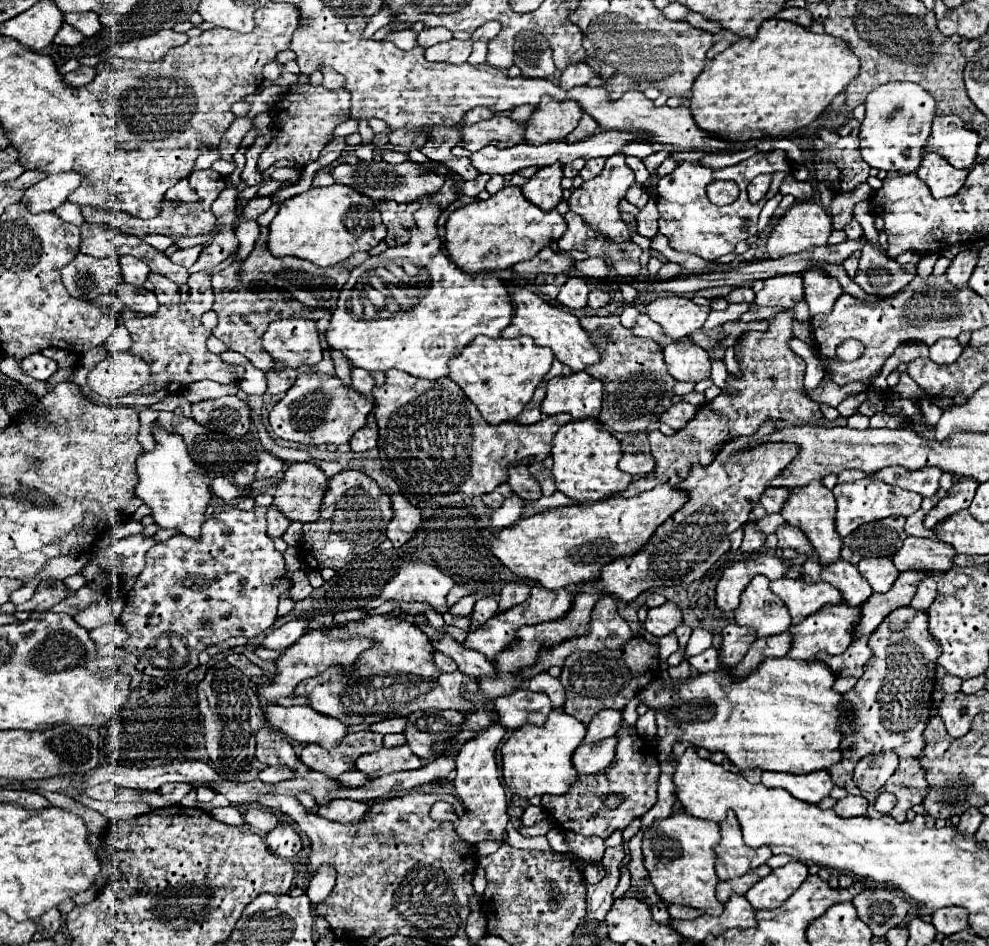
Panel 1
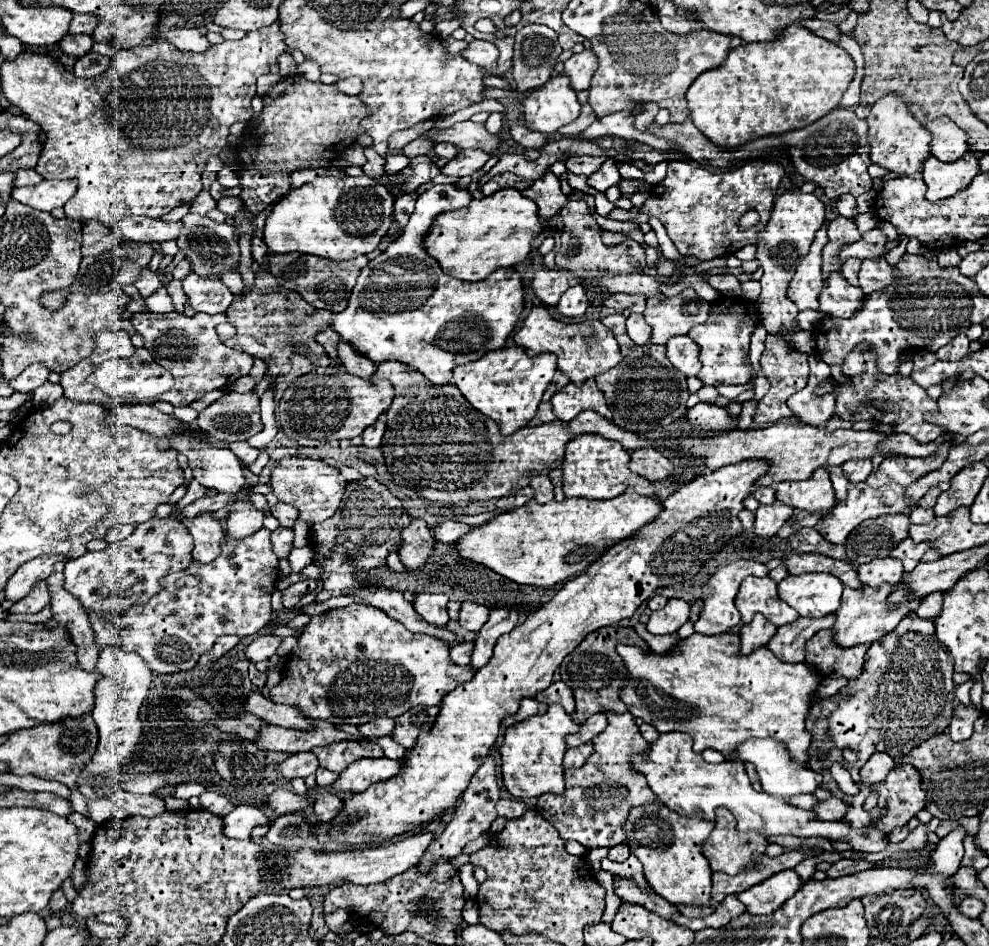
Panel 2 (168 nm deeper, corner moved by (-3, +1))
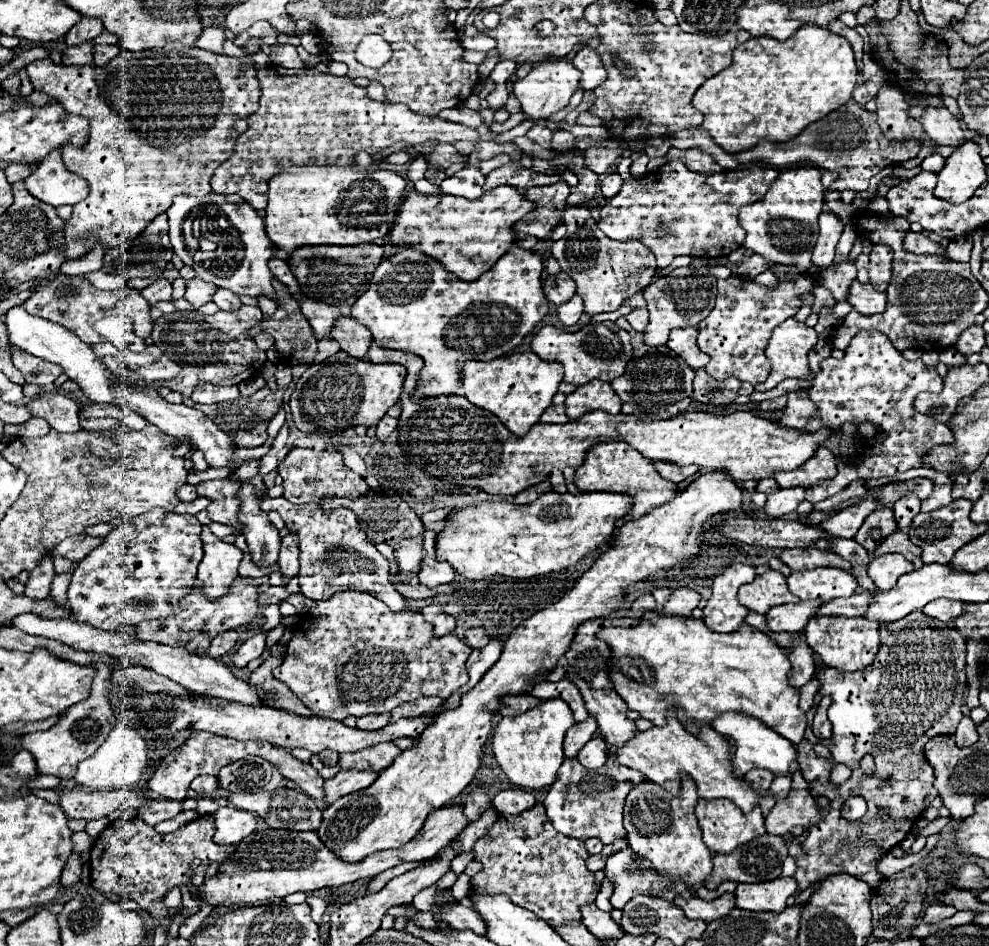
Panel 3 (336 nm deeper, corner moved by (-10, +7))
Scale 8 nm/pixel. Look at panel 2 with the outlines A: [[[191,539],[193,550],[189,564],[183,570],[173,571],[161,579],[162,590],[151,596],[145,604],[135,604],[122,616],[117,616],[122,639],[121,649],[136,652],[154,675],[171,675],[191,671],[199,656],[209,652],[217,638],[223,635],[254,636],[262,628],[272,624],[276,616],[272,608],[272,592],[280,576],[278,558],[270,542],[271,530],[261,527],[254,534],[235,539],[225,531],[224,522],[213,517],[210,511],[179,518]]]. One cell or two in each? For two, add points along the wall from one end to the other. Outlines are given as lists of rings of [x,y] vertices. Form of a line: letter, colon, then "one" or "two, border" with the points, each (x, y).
A: two, border (225, 532), (219, 544), (220, 552), (215, 557), (208, 562), (193, 558)

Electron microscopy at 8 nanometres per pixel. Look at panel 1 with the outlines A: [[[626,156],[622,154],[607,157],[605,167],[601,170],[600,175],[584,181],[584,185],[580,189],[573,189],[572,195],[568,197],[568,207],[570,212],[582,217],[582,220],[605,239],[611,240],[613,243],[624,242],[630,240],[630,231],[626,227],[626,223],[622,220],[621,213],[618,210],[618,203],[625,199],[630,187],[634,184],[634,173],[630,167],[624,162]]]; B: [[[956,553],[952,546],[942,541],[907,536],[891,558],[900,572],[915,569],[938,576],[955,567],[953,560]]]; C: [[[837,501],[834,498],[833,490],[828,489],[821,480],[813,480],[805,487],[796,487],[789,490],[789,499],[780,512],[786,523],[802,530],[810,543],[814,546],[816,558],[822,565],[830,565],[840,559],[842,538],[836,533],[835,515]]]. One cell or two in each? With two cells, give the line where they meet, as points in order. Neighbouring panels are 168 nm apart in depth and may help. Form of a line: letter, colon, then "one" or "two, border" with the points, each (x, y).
A: one
B: one
C: one

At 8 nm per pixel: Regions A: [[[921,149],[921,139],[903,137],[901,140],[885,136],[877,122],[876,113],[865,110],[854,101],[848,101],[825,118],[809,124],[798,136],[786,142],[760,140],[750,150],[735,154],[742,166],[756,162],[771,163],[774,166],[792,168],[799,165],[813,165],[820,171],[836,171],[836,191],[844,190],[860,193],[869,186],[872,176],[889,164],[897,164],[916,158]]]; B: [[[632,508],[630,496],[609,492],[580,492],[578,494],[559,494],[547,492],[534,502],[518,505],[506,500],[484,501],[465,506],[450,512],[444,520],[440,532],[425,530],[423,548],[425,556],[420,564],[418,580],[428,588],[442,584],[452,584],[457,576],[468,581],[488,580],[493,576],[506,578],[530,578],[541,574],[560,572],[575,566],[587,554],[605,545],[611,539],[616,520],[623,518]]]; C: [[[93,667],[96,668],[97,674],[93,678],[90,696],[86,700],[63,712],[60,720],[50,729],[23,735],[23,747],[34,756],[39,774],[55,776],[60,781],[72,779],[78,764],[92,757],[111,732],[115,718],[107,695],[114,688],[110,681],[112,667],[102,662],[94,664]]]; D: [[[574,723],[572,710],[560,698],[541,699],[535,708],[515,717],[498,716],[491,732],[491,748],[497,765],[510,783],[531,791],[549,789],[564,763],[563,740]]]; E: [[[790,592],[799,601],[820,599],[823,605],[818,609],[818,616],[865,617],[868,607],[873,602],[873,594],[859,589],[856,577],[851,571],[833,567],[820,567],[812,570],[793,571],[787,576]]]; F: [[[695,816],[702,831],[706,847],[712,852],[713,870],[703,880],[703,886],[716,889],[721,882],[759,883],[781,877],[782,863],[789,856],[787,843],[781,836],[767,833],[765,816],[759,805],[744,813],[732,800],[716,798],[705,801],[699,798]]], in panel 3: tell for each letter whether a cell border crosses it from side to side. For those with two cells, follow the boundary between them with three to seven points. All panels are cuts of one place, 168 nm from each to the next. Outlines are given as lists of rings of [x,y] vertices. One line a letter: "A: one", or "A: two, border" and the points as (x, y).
A: one
B: two, border (435, 533), (434, 556), (439, 561), (447, 561), (458, 575)
C: one
D: one
E: two, border (858, 589), (848, 596), (835, 597), (823, 603)
F: two, border (766, 833), (757, 835), (749, 841), (738, 845), (732, 851), (713, 855)

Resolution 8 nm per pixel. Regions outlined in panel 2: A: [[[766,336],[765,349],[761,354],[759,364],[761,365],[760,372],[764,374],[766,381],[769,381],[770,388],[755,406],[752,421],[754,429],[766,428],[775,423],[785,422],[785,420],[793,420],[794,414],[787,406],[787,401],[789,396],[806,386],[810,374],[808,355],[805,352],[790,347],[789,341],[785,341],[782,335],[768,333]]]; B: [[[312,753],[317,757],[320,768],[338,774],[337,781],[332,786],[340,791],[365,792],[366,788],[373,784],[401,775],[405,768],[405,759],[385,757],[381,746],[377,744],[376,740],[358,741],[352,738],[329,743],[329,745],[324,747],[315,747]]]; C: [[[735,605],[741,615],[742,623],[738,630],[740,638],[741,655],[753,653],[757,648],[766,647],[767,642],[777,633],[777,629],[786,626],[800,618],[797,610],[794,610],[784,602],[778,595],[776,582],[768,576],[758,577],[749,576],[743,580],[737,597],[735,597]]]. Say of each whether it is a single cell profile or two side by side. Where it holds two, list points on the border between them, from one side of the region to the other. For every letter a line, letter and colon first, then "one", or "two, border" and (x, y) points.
A: one
B: two, border (383, 755), (378, 757), (359, 757), (338, 775)
C: two, border (742, 623), (748, 623), (759, 612), (777, 628)

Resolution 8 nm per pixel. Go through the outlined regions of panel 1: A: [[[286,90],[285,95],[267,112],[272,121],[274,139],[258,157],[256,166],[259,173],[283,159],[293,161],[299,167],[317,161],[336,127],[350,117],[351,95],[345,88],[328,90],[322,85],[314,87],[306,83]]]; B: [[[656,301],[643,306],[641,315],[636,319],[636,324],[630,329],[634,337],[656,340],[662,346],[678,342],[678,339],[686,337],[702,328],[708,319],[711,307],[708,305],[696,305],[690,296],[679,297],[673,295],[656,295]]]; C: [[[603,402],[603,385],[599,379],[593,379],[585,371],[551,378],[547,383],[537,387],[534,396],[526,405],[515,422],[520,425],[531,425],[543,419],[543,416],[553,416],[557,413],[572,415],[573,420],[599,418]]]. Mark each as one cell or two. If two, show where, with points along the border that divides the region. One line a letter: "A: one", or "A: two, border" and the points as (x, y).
A: one
B: two, border (643, 311), (659, 327), (673, 341)
C: two, border (545, 383), (544, 398), (540, 405), (543, 415)

